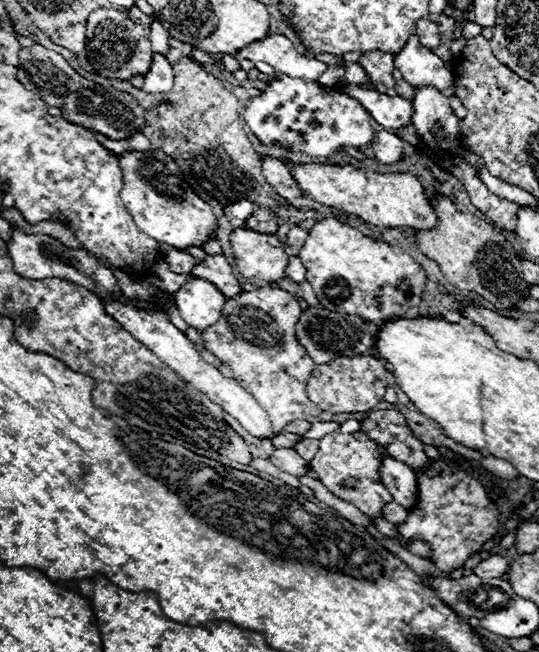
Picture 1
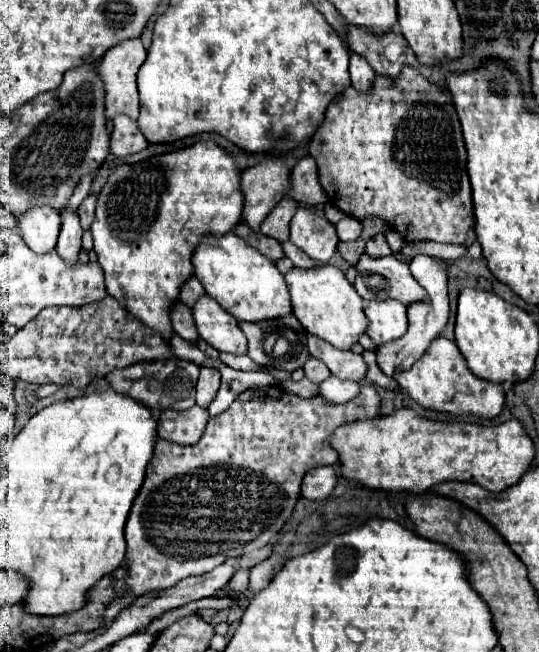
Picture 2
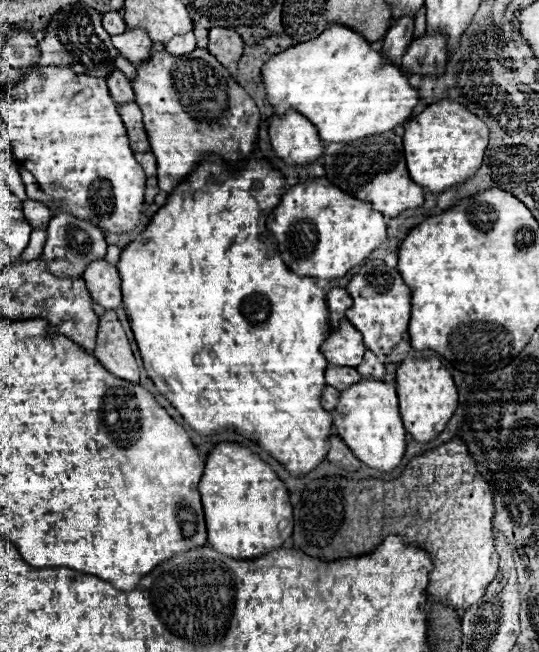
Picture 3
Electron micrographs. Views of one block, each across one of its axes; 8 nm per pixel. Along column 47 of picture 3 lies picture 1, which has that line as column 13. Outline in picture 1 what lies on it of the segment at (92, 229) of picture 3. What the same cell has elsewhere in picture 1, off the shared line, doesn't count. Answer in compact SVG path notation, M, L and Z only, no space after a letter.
M14 228L14 238L8 244L8 252L10 252L10 258L14 262L14 270L20 276L38 278L38 280L42 280L42 278L66 278L66 280L74 280L74 284L84 286L86 290L90 290L94 294L104 294L104 296L108 296L108 294L118 296L120 294L120 288L116 284L114 274L108 268L104 268L96 256L90 256L84 250L66 248L64 244L60 244L58 240L54 240L46 234L24 234L18 228Z

